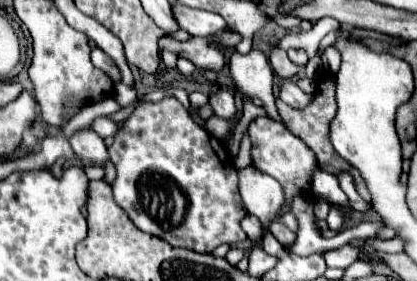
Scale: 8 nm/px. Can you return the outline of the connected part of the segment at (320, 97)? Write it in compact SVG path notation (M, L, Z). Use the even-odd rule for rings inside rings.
M318 79L318 85L316 85L316 93L314 93L314 97L312 97L312 101L304 107L304 109L292 109L292 107L288 107L288 105L284 105L282 101L276 101L276 107L278 107L278 113L280 113L280 117L282 117L282 121L288 125L288 129L296 135L296 137L300 137L312 151L314 151L314 155L316 155L316 159L318 159L318 167L320 169L324 169L324 171L328 171L328 173L340 173L340 171L348 171L352 177L354 177L354 181L356 181L356 189L358 189L358 193L360 195L370 195L368 193L368 187L366 187L366 183L364 183L364 179L362 179L362 175L360 175L360 171L358 169L352 169L350 167L350 163L348 161L344 161L336 151L334 151L334 147L332 147L332 143L330 143L330 121L334 119L334 115L336 115L336 81L334 79Z

